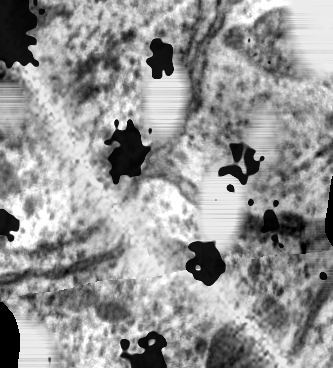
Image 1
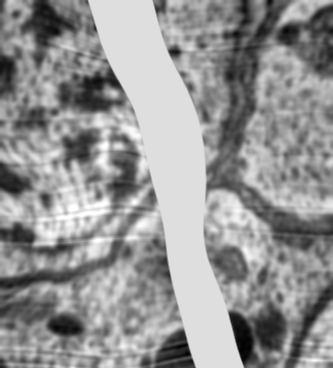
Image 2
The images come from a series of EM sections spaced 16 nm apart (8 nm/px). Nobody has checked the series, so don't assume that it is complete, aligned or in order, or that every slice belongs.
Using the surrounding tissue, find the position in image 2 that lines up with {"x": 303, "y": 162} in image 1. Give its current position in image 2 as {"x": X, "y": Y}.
{"x": 332, "y": 164}

